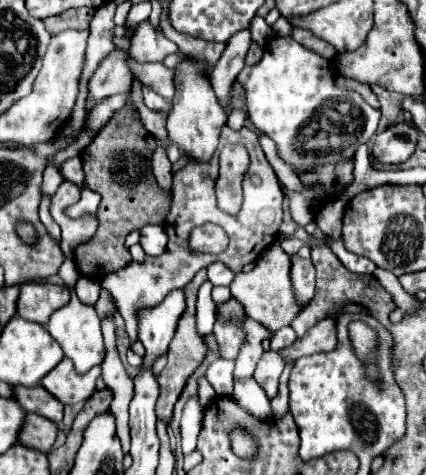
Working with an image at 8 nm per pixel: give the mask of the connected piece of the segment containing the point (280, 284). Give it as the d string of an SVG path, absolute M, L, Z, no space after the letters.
M278 242L270 244L260 254L256 268L252 272L238 272L234 282L230 284L230 290L232 290L232 296L242 302L242 306L246 308L246 314L252 320L264 324L264 328L272 332L284 326L290 326L294 316L300 312L300 308L296 306L296 298L292 296L294 290L290 286L290 258L284 254Z

